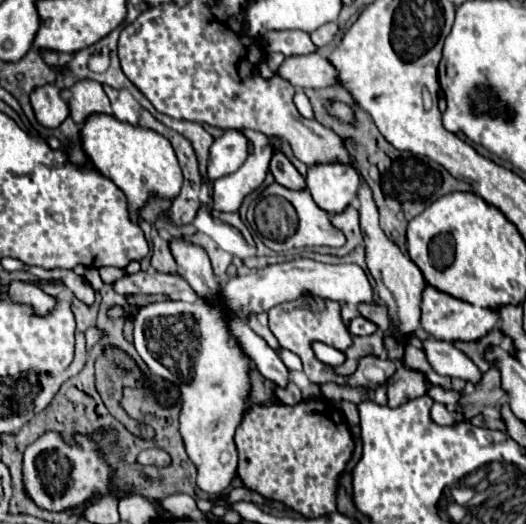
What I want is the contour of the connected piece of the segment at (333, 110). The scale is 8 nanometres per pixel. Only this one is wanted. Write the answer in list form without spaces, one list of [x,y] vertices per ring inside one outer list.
[[[330,101],[328,103],[328,113],[342,123],[354,123],[356,121],[352,107],[346,105],[346,103],[340,103],[340,101]]]

